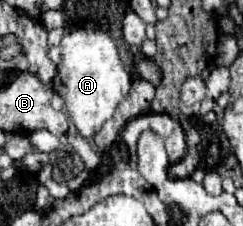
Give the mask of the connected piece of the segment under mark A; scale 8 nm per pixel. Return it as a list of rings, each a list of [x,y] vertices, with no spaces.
[[[74,28],[66,32],[60,42],[60,52],[62,62],[58,64],[58,74],[52,80],[52,88],[64,98],[66,110],[76,130],[84,138],[90,138],[126,98],[132,84],[132,74],[124,68],[114,40],[102,30],[90,32],[84,28]]]

